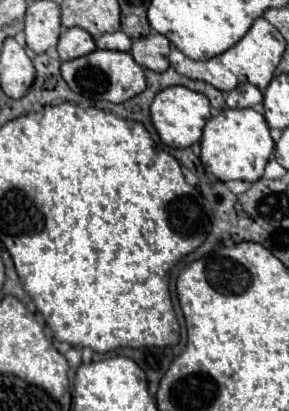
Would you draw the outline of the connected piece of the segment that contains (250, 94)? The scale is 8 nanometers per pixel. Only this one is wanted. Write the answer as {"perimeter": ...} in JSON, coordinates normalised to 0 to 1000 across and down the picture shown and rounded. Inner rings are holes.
{"perimeter":[[[830,204],[782,238],[789,263],[865,263],[900,248],[907,248],[907,224],[872,204]]]}

